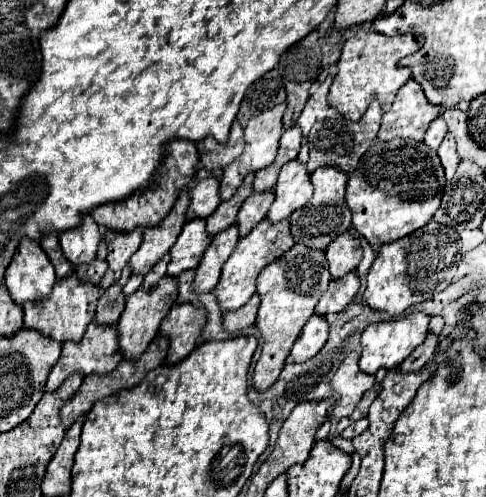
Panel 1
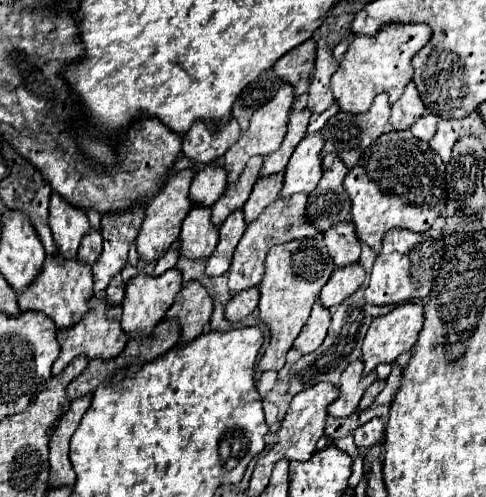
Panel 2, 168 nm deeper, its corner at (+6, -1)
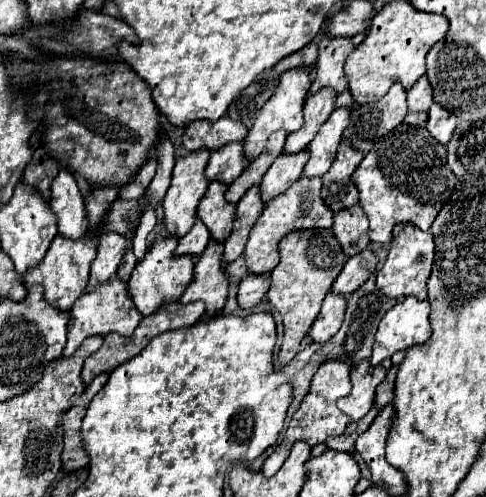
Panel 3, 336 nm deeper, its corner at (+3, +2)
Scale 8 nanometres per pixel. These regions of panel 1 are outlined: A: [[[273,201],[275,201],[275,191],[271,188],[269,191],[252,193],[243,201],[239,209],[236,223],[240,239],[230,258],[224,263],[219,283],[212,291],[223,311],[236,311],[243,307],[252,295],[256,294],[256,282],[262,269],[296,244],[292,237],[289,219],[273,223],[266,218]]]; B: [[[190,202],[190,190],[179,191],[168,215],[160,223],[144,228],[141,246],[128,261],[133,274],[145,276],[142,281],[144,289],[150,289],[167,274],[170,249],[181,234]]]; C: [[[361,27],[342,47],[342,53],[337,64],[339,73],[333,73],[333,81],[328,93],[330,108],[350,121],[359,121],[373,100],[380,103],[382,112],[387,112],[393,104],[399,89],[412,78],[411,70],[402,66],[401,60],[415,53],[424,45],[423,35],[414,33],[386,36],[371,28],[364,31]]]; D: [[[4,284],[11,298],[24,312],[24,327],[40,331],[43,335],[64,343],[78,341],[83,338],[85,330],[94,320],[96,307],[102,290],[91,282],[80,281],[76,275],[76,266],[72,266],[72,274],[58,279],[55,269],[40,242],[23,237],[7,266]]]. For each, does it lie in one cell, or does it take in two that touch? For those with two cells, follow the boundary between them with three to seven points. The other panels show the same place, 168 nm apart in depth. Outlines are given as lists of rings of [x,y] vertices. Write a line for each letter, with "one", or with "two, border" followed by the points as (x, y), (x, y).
A: two, border (265, 218), (252, 229), (240, 238)
B: two, border (169, 253), (163, 254), (145, 275)
C: one
D: two, border (57, 277), (50, 293), (46, 297), (41, 300), (29, 300), (22, 306)

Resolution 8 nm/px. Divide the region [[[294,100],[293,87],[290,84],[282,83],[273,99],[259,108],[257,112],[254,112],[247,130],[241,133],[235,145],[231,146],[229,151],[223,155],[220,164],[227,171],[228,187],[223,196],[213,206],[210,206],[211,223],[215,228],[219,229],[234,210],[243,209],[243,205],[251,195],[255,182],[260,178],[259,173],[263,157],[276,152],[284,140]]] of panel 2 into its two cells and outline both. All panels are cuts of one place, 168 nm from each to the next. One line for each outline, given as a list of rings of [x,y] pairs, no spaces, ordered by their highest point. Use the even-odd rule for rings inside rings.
[[[282,83],[273,99],[259,108],[257,112],[254,112],[253,116],[251,116],[249,127],[244,133],[241,133],[235,145],[231,146],[229,151],[225,152],[220,163],[222,168],[227,171],[228,186],[236,184],[236,182],[239,181],[241,173],[250,158],[253,156],[265,157],[272,154],[272,152],[276,152],[279,146],[281,146],[286,134],[294,100],[293,87],[290,84]]]
[[[261,156],[250,158],[241,173],[239,181],[228,186],[223,196],[213,206],[210,206],[211,223],[215,228],[219,229],[234,210],[243,209],[243,205],[251,195],[255,182],[260,178],[259,173],[262,162],[263,157]]]

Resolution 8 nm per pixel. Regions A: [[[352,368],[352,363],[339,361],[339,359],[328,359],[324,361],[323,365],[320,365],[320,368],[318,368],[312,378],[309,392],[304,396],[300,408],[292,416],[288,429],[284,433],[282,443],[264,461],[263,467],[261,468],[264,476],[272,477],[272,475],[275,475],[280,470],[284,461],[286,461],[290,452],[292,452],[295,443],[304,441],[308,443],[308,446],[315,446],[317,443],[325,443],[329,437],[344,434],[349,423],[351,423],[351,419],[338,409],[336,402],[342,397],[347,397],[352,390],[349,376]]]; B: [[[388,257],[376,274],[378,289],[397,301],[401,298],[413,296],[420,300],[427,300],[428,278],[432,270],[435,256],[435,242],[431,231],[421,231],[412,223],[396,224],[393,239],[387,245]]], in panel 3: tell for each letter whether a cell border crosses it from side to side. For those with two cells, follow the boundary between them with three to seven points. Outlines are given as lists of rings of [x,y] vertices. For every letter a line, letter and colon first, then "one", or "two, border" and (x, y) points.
A: one
B: one

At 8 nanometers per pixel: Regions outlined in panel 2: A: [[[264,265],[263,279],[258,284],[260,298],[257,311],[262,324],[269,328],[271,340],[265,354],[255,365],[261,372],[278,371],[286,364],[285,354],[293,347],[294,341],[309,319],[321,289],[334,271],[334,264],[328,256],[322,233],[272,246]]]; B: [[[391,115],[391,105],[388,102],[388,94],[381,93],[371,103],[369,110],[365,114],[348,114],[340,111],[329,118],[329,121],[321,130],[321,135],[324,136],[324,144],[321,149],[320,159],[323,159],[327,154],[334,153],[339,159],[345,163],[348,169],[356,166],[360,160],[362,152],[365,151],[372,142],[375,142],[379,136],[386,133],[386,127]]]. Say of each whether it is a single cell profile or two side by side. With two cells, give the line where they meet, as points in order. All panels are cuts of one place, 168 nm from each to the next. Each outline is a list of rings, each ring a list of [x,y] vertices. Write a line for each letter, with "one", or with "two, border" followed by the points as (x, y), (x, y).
A: one
B: one

